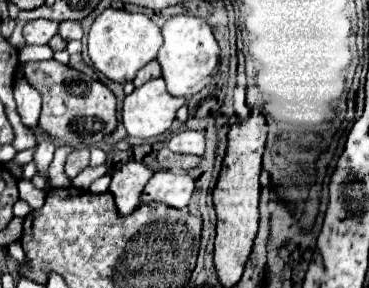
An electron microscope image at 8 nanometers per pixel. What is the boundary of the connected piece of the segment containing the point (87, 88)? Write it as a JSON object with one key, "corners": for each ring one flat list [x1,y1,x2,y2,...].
{"corners":[[57,60,25,62,23,74,43,98,39,128,47,132,57,144,89,148,95,142,107,138,117,128,117,100,105,84,91,80,83,72,63,66]]}

